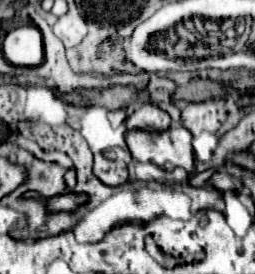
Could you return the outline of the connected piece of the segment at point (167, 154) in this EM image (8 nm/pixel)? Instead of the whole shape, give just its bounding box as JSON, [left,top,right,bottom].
[125,126,195,174]

